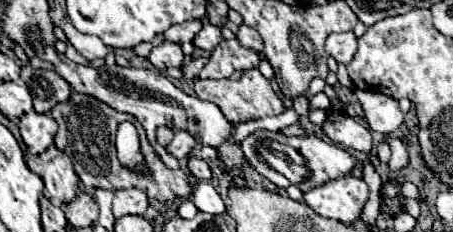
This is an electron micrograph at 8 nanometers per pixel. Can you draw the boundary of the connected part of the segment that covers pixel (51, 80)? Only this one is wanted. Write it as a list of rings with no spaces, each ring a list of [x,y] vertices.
[[[24,65],[22,79],[32,93],[34,109],[38,113],[48,113],[56,103],[68,101],[72,95],[70,83],[60,75],[56,75],[56,71],[44,71],[34,69],[32,65]]]

